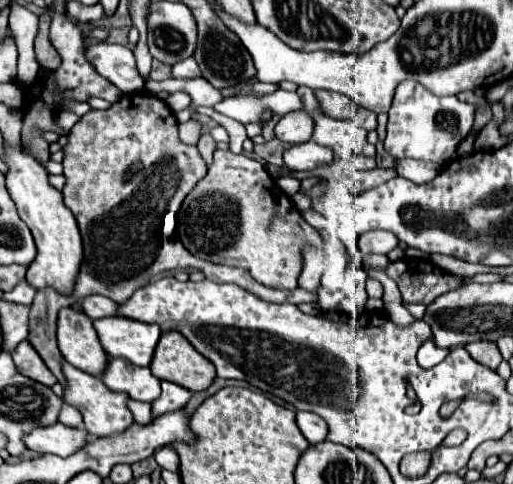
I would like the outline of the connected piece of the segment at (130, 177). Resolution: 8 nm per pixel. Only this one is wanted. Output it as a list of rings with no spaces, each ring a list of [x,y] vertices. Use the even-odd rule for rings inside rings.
[[[137,92],[123,96],[109,110],[87,112],[71,130],[69,144],[65,146],[63,174],[67,178],[61,194],[65,206],[73,212],[81,240],[83,262],[69,296],[53,288],[37,290],[29,316],[29,344],[43,358],[47,368],[65,384],[61,372],[61,352],[57,348],[57,312],[63,306],[79,304],[85,296],[103,294],[111,300],[125,302],[137,288],[143,288],[151,276],[175,268],[201,270],[213,282],[233,282],[249,292],[255,292],[267,302],[317,302],[315,292],[303,288],[281,290],[267,288],[251,278],[243,268],[225,264],[211,264],[199,260],[185,250],[181,242],[163,230],[167,212],[177,214],[185,196],[207,174],[207,164],[195,146],[187,146],[177,136],[177,120],[169,106],[155,96]]]

